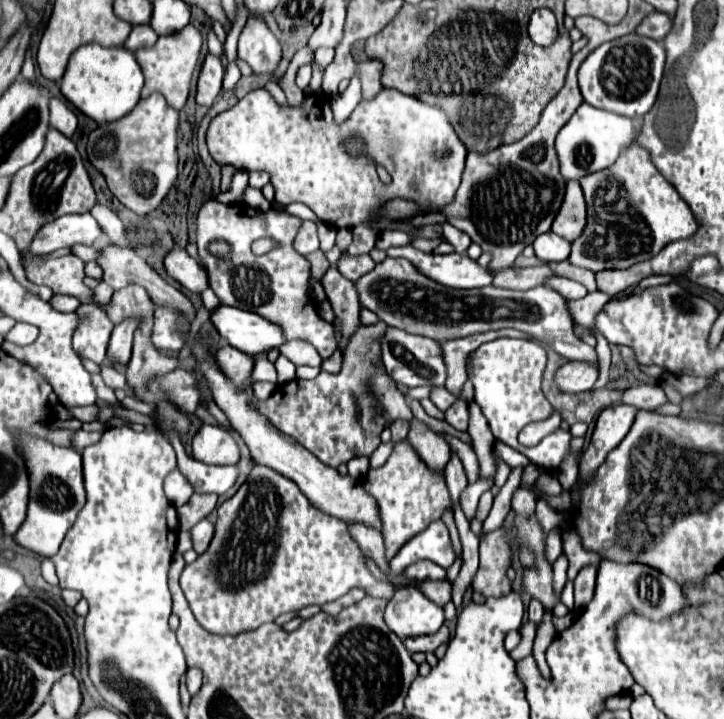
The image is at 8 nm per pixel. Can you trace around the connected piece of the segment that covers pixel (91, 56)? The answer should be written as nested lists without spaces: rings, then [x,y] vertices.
[[[84,44],[72,52],[60,80],[60,90],[82,114],[92,118],[96,124],[106,124],[126,116],[138,104],[142,84],[142,70],[130,50],[122,46],[104,48],[100,44]]]

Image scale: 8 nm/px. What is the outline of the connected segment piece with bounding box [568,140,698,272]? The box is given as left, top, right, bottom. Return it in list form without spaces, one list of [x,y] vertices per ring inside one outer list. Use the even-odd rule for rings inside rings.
[[[636,140],[620,152],[620,158],[608,170],[580,178],[580,186],[588,204],[588,224],[568,256],[568,262],[574,266],[592,272],[630,268],[636,262],[650,260],[666,242],[690,238],[698,228],[688,204],[656,170],[648,150]]]

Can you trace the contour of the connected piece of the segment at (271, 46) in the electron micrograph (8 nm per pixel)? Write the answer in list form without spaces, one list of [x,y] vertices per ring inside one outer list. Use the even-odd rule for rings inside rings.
[[[250,16],[238,40],[238,56],[246,60],[254,72],[274,74],[280,54],[280,44],[270,32],[266,20],[260,16]]]

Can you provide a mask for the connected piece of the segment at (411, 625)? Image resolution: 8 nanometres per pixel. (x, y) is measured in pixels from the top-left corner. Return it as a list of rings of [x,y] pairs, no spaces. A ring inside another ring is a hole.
[[[414,586],[394,592],[384,612],[384,622],[398,638],[434,634],[444,624],[444,612]]]

